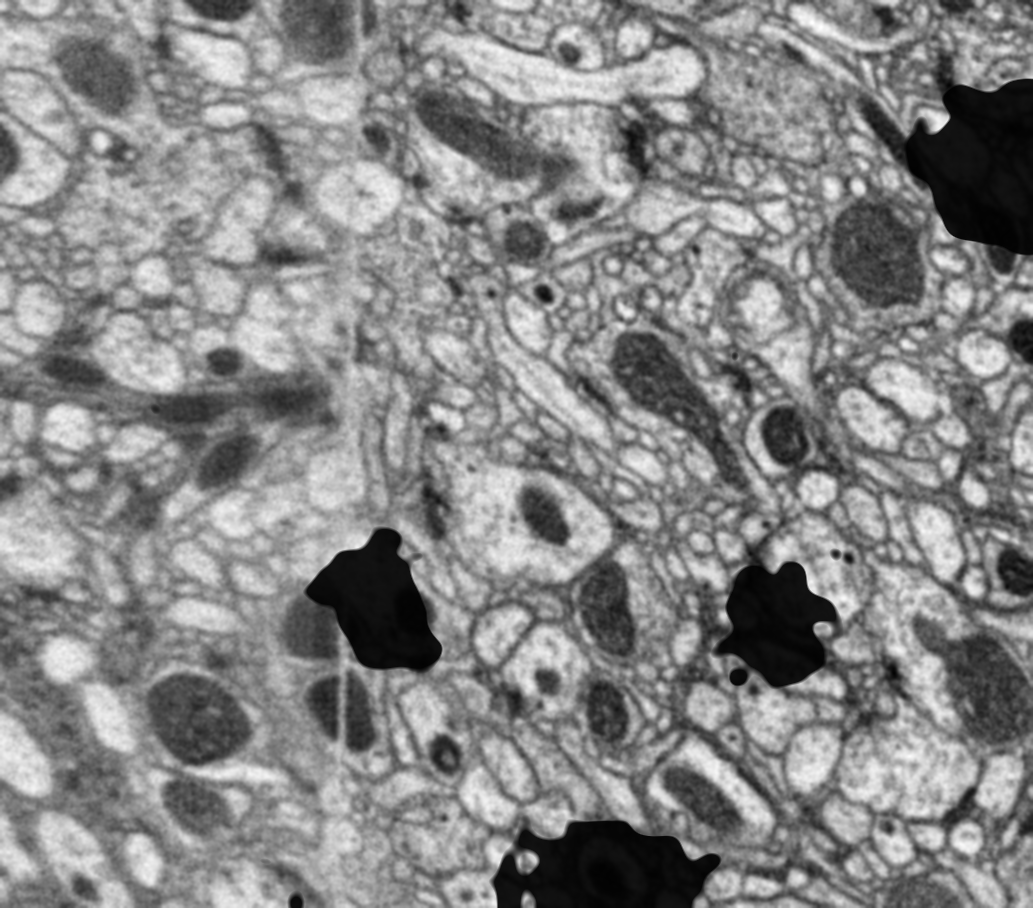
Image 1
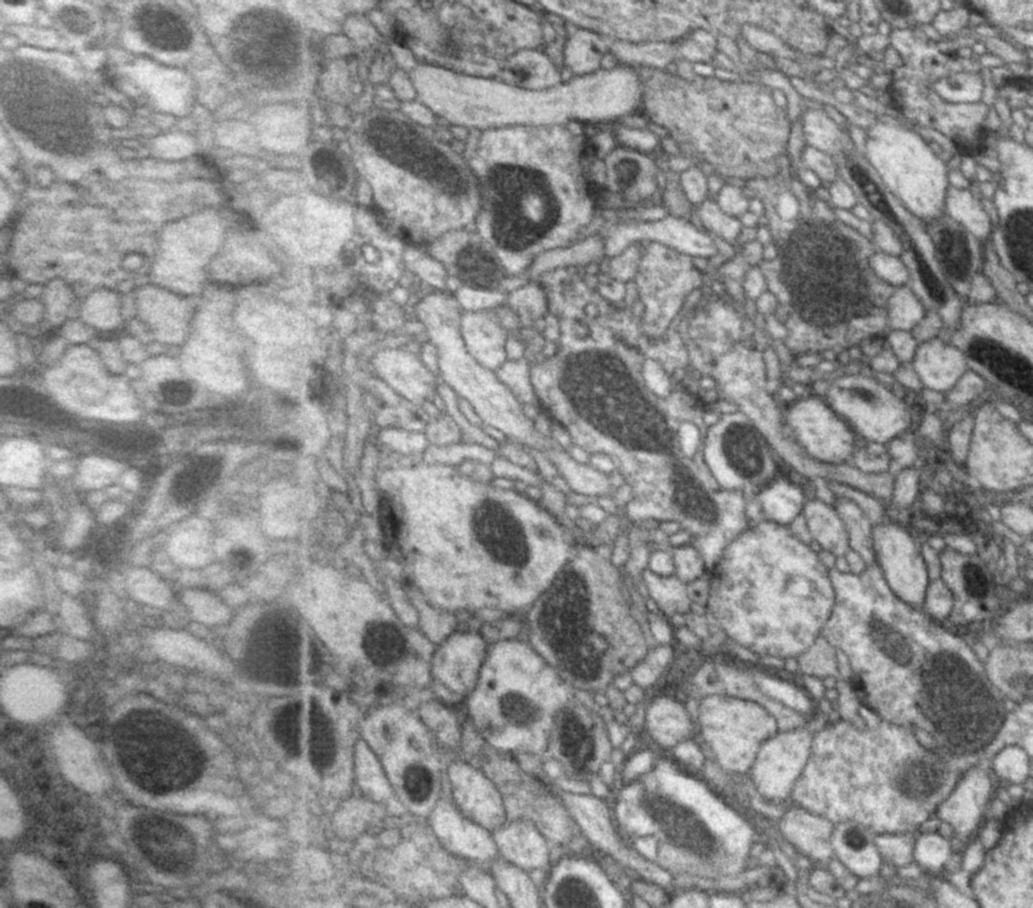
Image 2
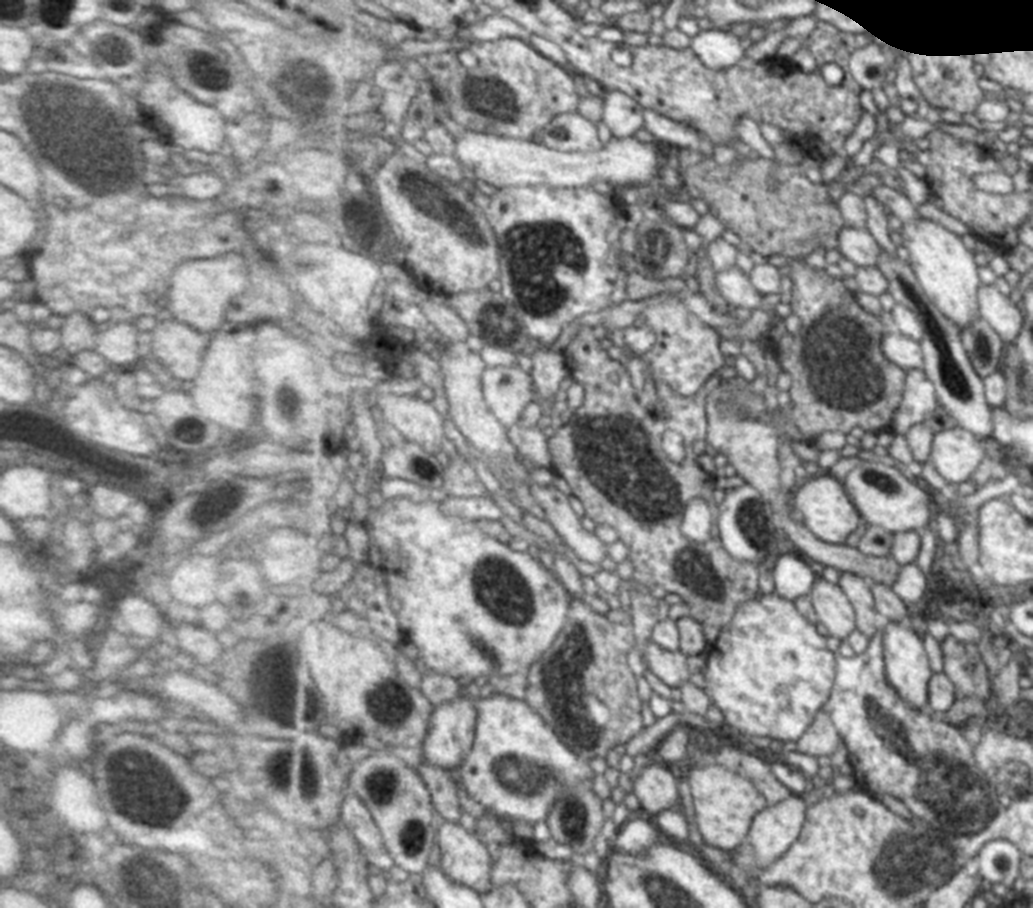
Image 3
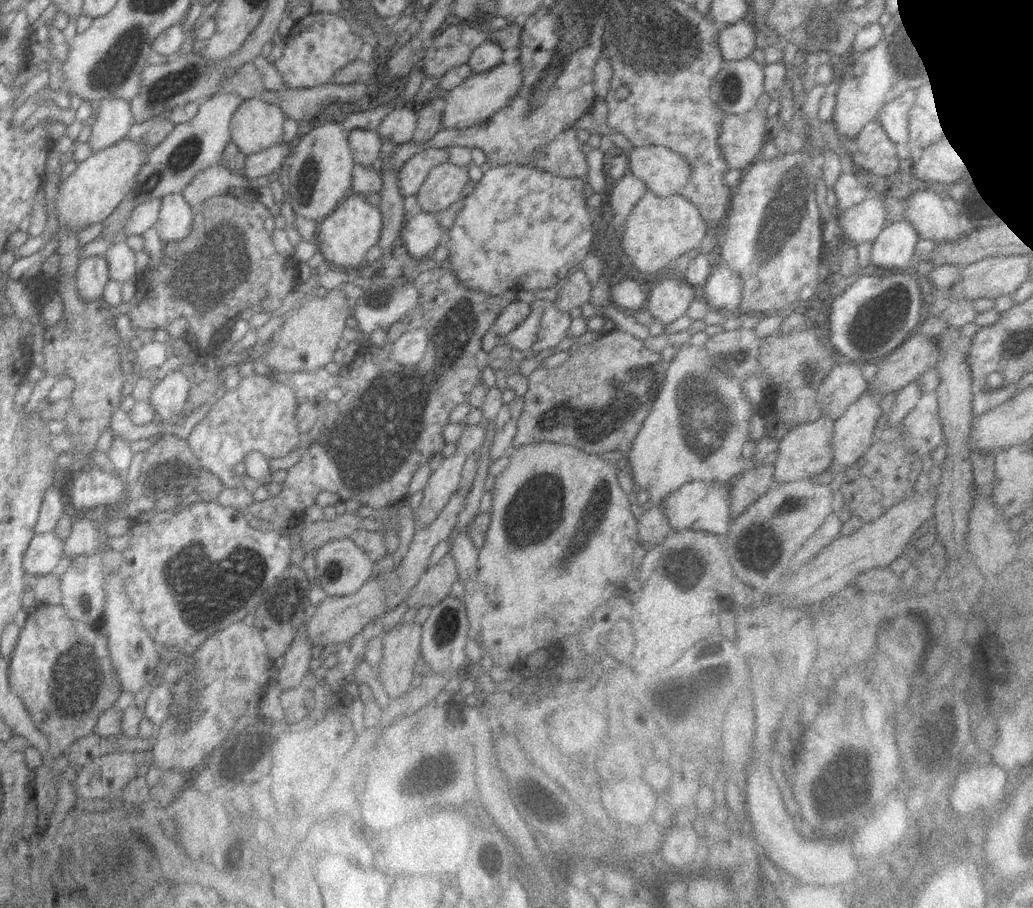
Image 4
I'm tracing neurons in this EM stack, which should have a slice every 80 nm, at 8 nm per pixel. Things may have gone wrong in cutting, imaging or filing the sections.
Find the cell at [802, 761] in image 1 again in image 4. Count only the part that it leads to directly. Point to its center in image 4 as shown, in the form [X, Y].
[666, 171]

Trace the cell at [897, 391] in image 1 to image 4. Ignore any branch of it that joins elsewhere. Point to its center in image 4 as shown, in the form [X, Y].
[320, 172]

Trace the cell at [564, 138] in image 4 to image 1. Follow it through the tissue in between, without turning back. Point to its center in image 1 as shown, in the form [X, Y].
[854, 648]

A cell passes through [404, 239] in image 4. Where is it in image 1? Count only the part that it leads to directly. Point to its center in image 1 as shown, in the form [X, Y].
[819, 491]

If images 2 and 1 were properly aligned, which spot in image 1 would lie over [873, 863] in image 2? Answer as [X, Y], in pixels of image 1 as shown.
[907, 849]

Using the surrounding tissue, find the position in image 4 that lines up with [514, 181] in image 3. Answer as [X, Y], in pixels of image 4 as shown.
[146, 634]

